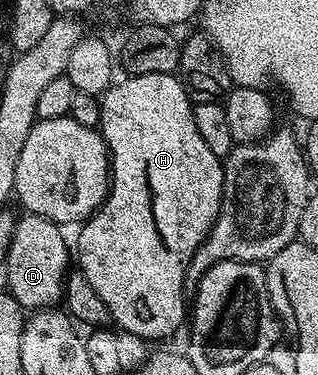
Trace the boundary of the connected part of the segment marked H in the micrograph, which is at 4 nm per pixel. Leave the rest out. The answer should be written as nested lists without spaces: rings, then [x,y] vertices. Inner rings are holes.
[[[146,73],[145,75],[128,75],[124,77],[124,80],[113,82],[112,86],[108,88],[107,91],[104,92],[102,98],[100,99],[100,125],[99,132],[104,137],[104,143],[108,146],[108,158],[110,160],[110,182],[108,184],[108,195],[104,198],[104,203],[101,205],[98,210],[88,216],[87,219],[83,220],[82,226],[79,228],[80,236],[77,237],[76,243],[74,239],[74,259],[80,262],[78,265],[78,271],[85,275],[87,281],[90,281],[90,285],[94,287],[94,290],[101,297],[102,302],[106,305],[106,309],[109,310],[111,315],[111,322],[115,324],[117,328],[121,332],[129,331],[132,335],[137,335],[140,339],[164,339],[167,335],[172,335],[176,330],[179,329],[180,326],[185,326],[186,323],[186,300],[184,297],[184,278],[186,277],[186,269],[190,265],[190,261],[194,257],[194,253],[198,250],[202,244],[204,243],[204,239],[211,233],[212,226],[214,225],[214,221],[218,217],[218,213],[220,212],[220,198],[222,197],[222,189],[224,188],[224,164],[222,160],[217,157],[214,153],[210,153],[210,148],[206,146],[206,141],[202,141],[202,137],[198,134],[198,129],[194,126],[194,113],[193,102],[189,99],[188,94],[186,93],[186,89],[184,88],[184,84],[180,82],[179,78],[175,74],[167,75],[166,73]]]

